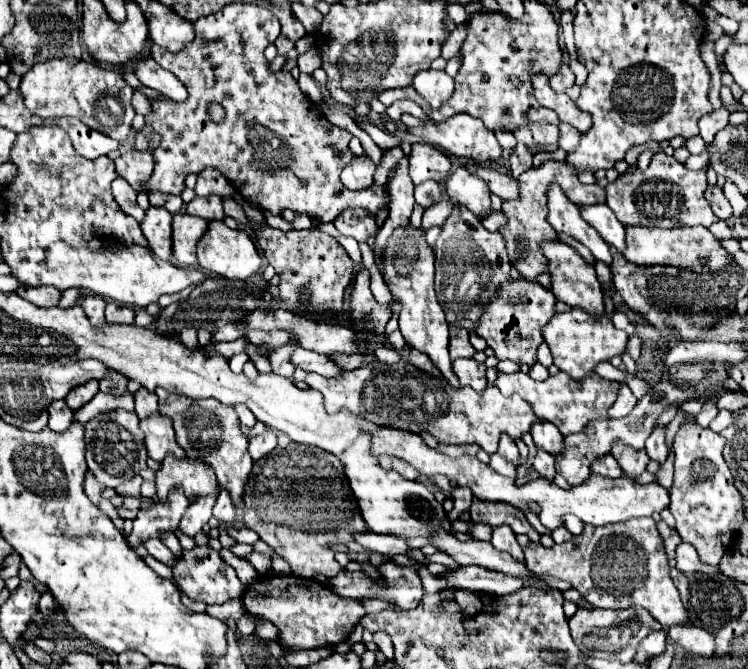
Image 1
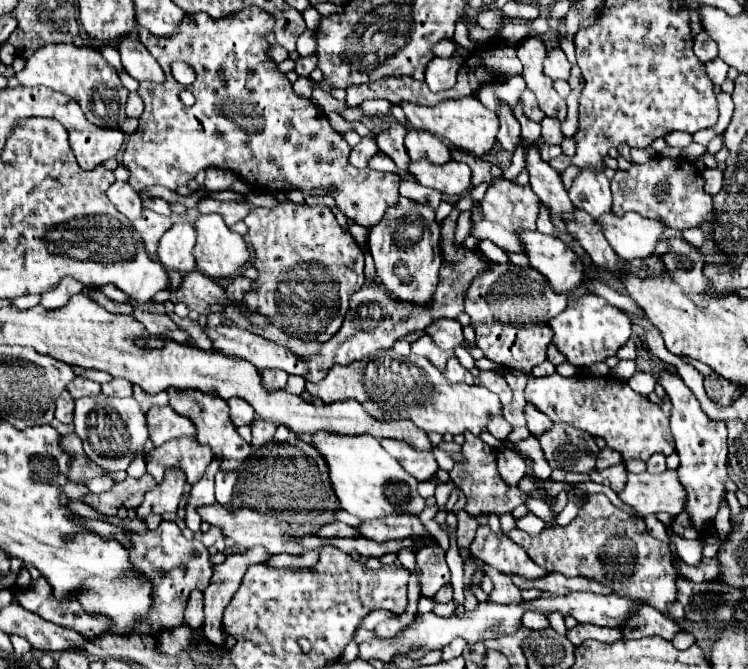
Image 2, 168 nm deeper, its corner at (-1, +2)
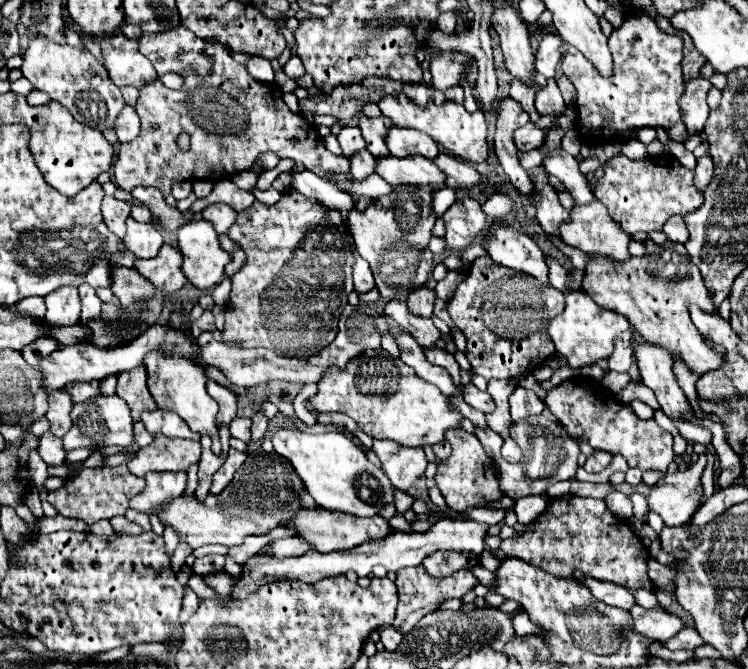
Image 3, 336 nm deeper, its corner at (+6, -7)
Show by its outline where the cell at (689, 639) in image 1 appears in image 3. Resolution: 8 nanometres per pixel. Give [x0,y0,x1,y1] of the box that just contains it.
[634,590,657,609]

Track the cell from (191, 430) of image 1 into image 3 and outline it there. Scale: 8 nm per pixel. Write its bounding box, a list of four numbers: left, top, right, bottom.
[145,352,221,456]

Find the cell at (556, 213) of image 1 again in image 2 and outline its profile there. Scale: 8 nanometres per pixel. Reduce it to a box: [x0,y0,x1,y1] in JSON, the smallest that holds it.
[520,139,574,219]

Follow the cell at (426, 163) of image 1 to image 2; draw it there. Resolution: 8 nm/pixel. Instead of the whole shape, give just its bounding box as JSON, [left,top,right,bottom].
[404,129,450,163]

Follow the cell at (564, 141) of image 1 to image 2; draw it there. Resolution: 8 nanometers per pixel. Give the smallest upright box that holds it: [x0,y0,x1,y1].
[540,117,564,145]

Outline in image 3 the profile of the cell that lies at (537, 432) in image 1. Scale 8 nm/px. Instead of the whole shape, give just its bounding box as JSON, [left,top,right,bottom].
[509,386,545,422]

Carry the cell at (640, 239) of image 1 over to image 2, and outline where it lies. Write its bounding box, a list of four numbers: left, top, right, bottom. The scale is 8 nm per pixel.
[596,213,666,261]

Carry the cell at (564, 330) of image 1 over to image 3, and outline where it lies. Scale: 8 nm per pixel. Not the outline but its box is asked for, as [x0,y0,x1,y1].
[549,292,631,368]

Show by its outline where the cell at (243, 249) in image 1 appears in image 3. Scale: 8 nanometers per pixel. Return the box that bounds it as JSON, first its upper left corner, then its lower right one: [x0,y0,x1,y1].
[179,220,231,290]

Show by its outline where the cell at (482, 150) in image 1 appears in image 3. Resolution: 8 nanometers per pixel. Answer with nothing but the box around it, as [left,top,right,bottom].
[377,96,489,164]

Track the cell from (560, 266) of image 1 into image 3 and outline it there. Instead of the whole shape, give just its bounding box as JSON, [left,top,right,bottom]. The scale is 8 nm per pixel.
[485,226,549,284]

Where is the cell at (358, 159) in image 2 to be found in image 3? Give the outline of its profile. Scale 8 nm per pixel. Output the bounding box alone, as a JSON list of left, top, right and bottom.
[337,126,365,158]

